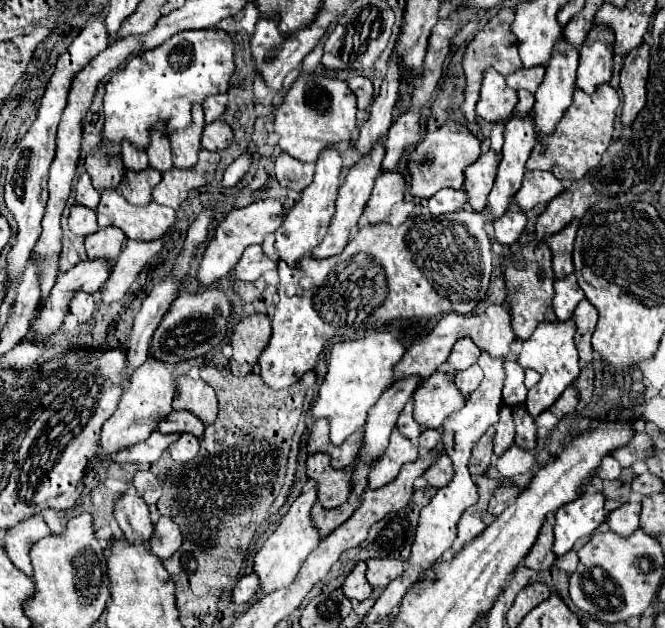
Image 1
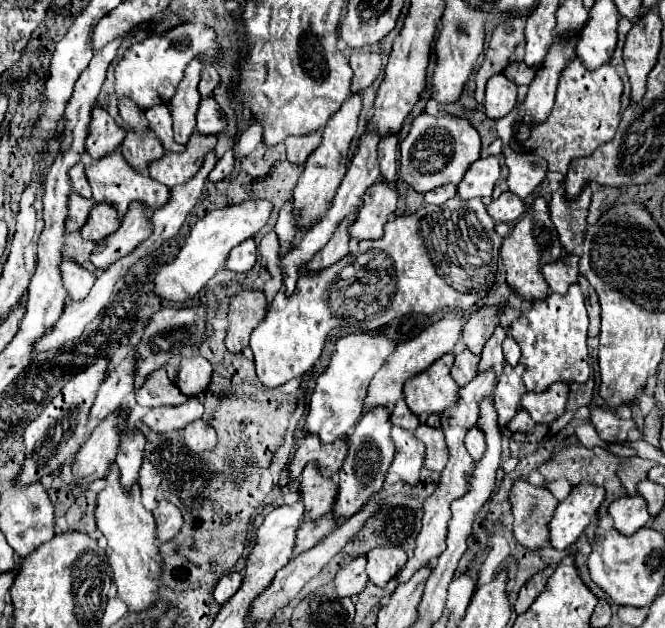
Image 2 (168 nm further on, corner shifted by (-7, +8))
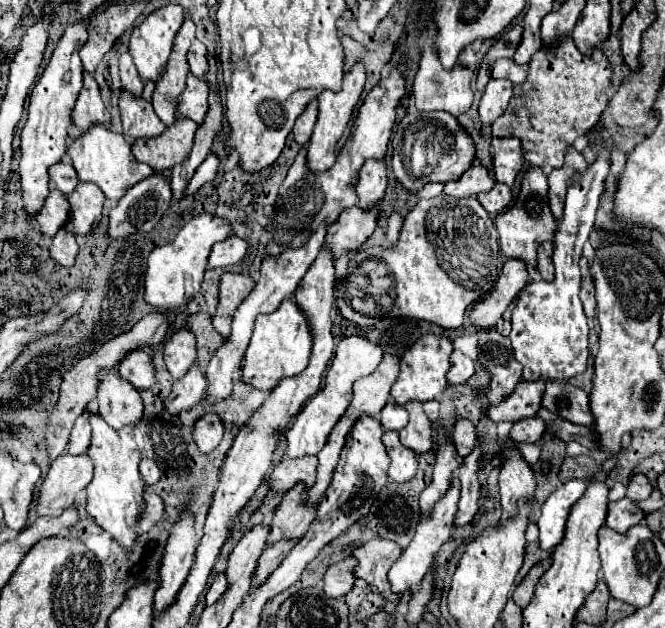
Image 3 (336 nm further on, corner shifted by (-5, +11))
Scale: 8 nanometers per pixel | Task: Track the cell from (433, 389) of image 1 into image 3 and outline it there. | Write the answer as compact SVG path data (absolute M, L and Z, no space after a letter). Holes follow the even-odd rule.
M425 334L421 336L415 344L411 344L407 348L407 352L403 352L399 366L399 378L391 388L391 396L397 404L405 404L409 400L433 400L437 394L441 394L447 388L447 370L449 370L449 356L453 352L451 340L445 336L435 336L435 334Z

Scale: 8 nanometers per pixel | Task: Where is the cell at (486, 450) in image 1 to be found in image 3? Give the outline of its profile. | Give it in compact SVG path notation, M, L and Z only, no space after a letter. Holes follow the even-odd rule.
M457 420L455 426L453 426L453 442L455 442L457 454L461 458L469 456L471 450L475 448L475 444L477 444L475 426L469 420Z

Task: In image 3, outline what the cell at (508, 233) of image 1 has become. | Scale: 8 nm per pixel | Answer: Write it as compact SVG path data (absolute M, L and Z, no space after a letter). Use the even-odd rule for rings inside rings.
M495 182L495 186L489 192L479 194L477 200L483 204L483 208L487 208L487 212L499 214L511 206L513 198L511 198L511 188L507 188L507 184Z

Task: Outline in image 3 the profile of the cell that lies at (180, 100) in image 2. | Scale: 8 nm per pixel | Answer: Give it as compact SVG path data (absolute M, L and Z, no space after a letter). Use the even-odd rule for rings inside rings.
M185 12L185 20L183 20L179 32L175 34L171 60L167 62L167 68L165 68L163 76L159 78L159 82L155 82L153 100L151 100L157 116L163 120L165 126L171 126L177 118L177 110L175 110L177 96L179 96L179 92L183 92L183 86L185 86L185 76L189 72L187 50L193 40L195 40L195 24L193 24L189 12Z

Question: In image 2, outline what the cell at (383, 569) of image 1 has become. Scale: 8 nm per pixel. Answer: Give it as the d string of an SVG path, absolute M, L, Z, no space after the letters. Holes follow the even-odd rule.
M375 547L367 553L367 575L369 579L385 587L407 563L407 553L401 547Z

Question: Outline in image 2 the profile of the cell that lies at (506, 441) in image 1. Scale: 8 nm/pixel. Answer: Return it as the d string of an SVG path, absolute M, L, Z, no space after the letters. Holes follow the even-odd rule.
M505 365L503 369L503 375L495 389L495 409L497 409L499 427L505 427L513 419L513 415L517 415L521 395L527 393L523 383L523 373L525 373L523 365L517 367Z

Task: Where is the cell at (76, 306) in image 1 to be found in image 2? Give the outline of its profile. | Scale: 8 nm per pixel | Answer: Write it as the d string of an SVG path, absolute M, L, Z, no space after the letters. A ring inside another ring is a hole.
M63 257L61 261L61 277L71 299L85 299L85 295L91 291L95 283L95 275L91 271L67 257Z

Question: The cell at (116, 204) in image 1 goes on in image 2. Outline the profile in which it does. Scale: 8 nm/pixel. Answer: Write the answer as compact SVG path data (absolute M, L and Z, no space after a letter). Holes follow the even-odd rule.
M121 151L87 165L87 179L91 183L95 203L109 203L121 215L129 211L133 201L145 203L145 175L133 171Z

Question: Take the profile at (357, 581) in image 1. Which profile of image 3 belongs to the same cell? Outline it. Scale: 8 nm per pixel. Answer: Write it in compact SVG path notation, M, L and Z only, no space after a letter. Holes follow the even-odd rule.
M347 556L345 560L327 568L325 578L323 578L323 582L325 582L323 590L327 592L327 596L341 598L353 588L353 582L355 582L353 568L355 566L357 566L357 560L353 556Z

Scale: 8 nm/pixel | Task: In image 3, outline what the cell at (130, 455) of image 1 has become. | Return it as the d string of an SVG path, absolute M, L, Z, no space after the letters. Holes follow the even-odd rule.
M191 366L187 370L187 376L183 376L183 380L175 380L173 392L165 400L167 410L171 414L179 414L185 408L193 408L201 400L205 386L207 386L207 382L205 382L205 376L199 370L199 366Z

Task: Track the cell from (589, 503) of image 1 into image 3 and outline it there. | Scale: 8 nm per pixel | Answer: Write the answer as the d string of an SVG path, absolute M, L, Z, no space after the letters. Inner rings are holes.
M569 480L561 488L551 492L551 496L545 500L545 504L541 506L541 516L537 520L541 550L551 550L563 540L569 510L585 494L585 488L585 480Z

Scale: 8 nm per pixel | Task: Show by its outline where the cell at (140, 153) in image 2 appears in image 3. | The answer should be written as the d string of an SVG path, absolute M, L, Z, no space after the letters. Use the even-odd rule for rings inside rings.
M121 92L119 96L119 110L121 110L121 120L123 120L123 134L131 140L137 138L145 138L145 136L159 136L165 130L165 124L159 120L159 116L155 114L151 102L139 98L135 100L135 96L131 96L131 92Z

